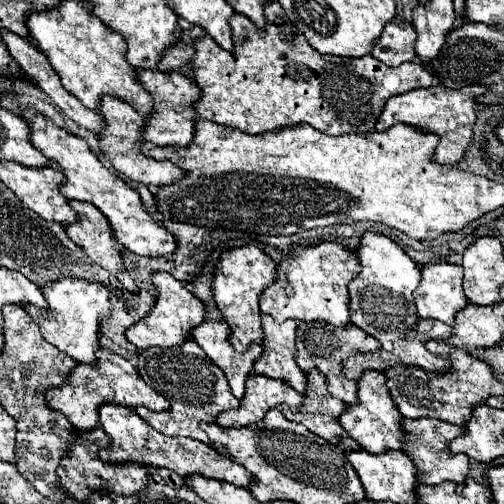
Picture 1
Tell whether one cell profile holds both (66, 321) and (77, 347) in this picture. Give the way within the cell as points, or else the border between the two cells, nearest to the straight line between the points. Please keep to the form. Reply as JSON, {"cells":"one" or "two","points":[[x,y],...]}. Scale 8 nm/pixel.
{"cells":"one","points":[[75,334]]}

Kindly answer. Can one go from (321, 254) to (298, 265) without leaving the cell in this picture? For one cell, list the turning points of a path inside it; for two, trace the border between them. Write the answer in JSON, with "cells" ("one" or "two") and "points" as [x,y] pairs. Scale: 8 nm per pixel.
{"cells":"one","points":[[310,260]]}

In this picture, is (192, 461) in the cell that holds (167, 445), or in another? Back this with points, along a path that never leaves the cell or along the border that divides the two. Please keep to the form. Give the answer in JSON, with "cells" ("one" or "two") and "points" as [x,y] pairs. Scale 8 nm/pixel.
{"cells":"one","points":[[177,461]]}

